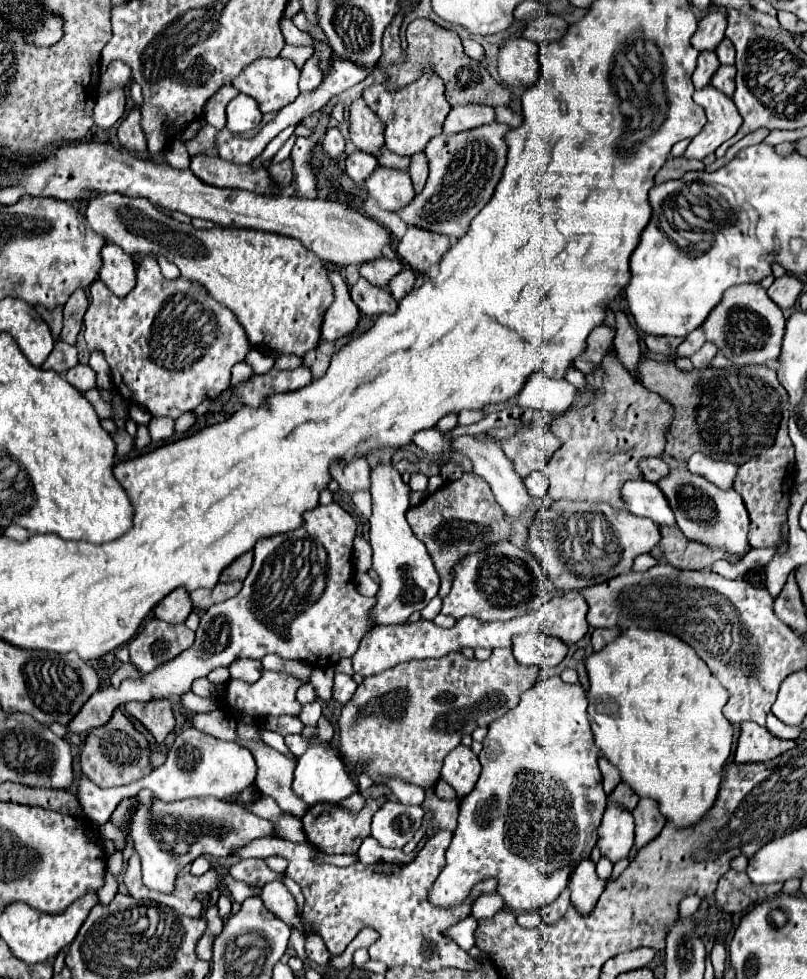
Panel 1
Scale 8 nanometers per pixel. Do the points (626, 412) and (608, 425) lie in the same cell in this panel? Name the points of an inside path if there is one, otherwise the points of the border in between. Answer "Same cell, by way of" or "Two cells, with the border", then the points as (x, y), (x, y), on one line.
Same cell, by way of (618, 418)

